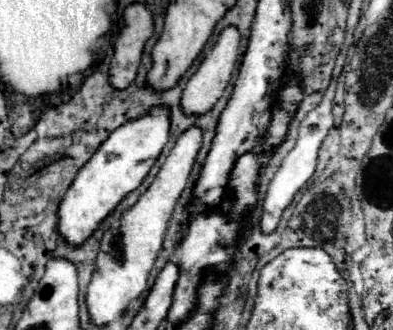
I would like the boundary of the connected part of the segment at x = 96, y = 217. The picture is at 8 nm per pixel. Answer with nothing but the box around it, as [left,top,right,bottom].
[59,107,169,245]

